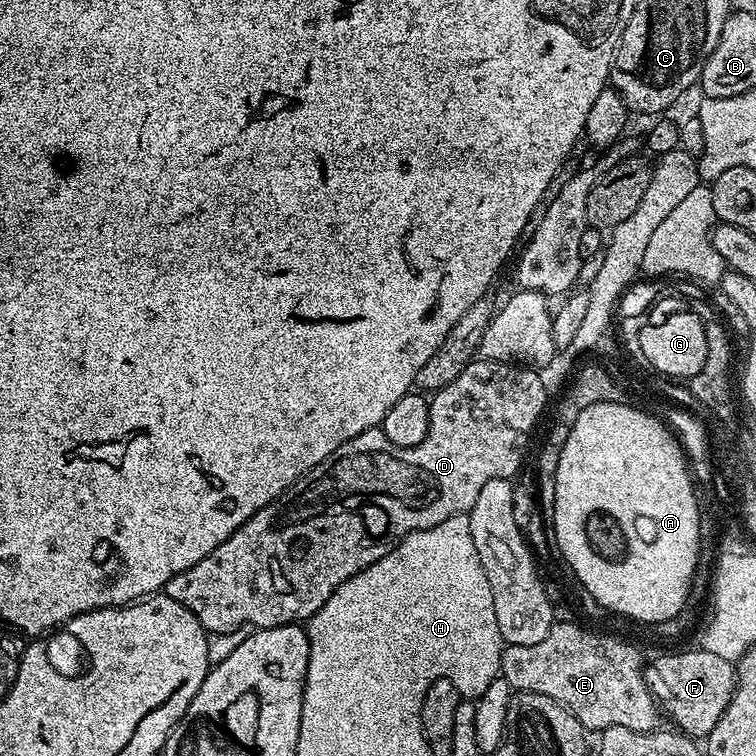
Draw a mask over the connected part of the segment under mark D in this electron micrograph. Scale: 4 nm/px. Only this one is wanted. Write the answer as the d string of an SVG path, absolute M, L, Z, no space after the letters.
M483 358L472 360L470 366L466 366L466 370L462 370L462 374L458 374L458 378L454 378L454 382L450 382L450 386L440 389L429 399L430 430L426 439L418 442L418 446L410 446L409 448L394 446L394 442L390 442L390 438L386 438L384 429L380 426L350 438L350 442L338 446L338 450L334 450L334 454L330 454L330 458L318 462L318 466L314 466L314 470L306 473L297 484L290 486L274 502L270 502L270 506L262 506L262 510L258 510L258 514L254 514L245 524L238 526L238 530L234 530L234 534L230 534L230 538L226 538L226 542L219 544L213 552L206 554L206 558L202 558L202 562L194 562L194 566L190 566L190 570L182 570L178 574L174 574L174 578L170 578L170 582L164 584L163 595L174 598L174 602L182 602L182 606L186 606L186 610L190 610L194 614L194 618L198 618L198 622L202 622L204 631L209 634L232 632L244 624L250 624L253 629L258 629L307 622L324 605L326 598L330 598L330 594L334 594L334 590L338 590L338 586L342 586L342 582L354 578L354 574L366 570L366 566L378 562L378 558L386 558L386 554L390 554L390 550L394 550L401 540L405 540L407 536L418 530L438 526L438 522L446 522L446 518L462 516L471 512L474 502L478 502L478 494L482 491L482 486L486 486L486 482L512 480L515 477L515 472L524 464L524 455L528 452L528 439L532 436L532 427L539 422L540 415L544 412L544 403L548 400L548 392L544 389L544 380L540 376L543 375L537 369L526 368L519 364L503 364L497 360Z

